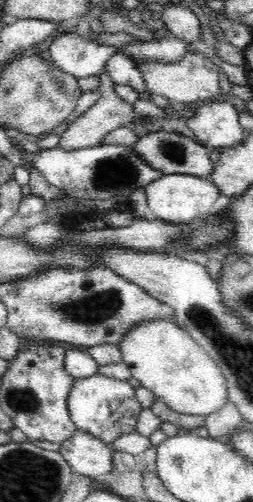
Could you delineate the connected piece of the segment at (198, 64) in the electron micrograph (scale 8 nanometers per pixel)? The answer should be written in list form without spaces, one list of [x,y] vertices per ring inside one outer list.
[[[189,52],[176,63],[162,63],[161,61],[149,61],[143,59],[137,63],[142,78],[144,78],[148,91],[156,95],[162,95],[170,102],[191,104],[193,102],[204,103],[208,100],[216,100],[222,96],[220,75],[218,66],[214,64],[206,54]]]

